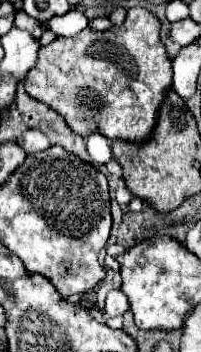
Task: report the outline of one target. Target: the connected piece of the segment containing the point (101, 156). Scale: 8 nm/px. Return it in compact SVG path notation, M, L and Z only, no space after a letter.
M94 132L86 138L88 144L88 154L95 164L106 164L112 158L112 150L110 150L110 140L106 140L102 134Z

